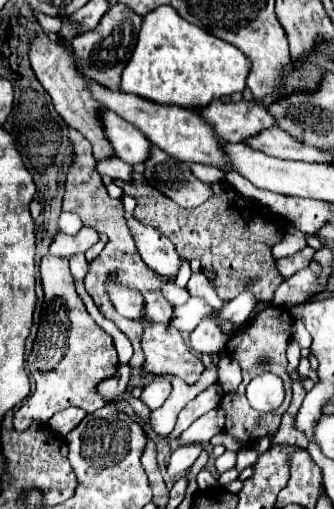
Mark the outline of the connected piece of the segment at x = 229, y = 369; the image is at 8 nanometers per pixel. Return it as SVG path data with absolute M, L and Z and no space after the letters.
M230 356L220 358L220 362L218 362L218 374L220 374L218 380L220 380L224 392L234 392L234 390L240 386L240 382L242 382L240 366L238 366L238 362L236 362L234 358L230 358Z

